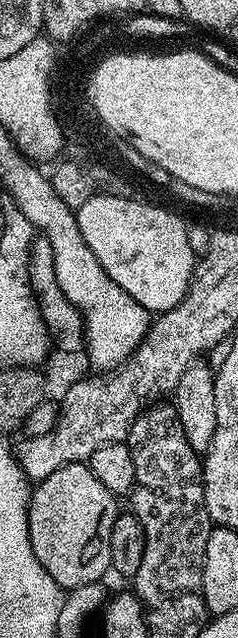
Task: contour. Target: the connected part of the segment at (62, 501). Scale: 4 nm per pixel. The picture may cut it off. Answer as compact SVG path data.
M88 463L57 468L32 489L29 497L29 537L39 566L55 578L62 590L96 584L111 568L111 526L119 511L119 500L95 478Z

